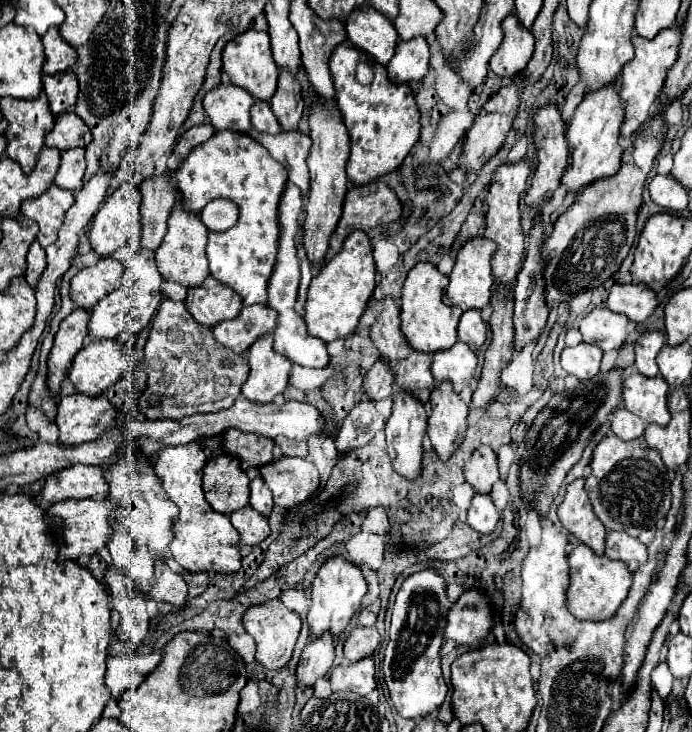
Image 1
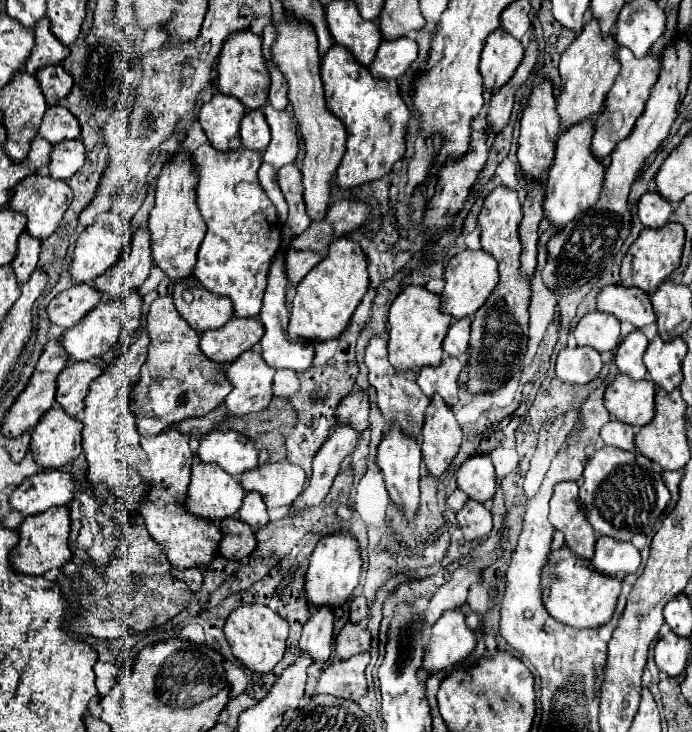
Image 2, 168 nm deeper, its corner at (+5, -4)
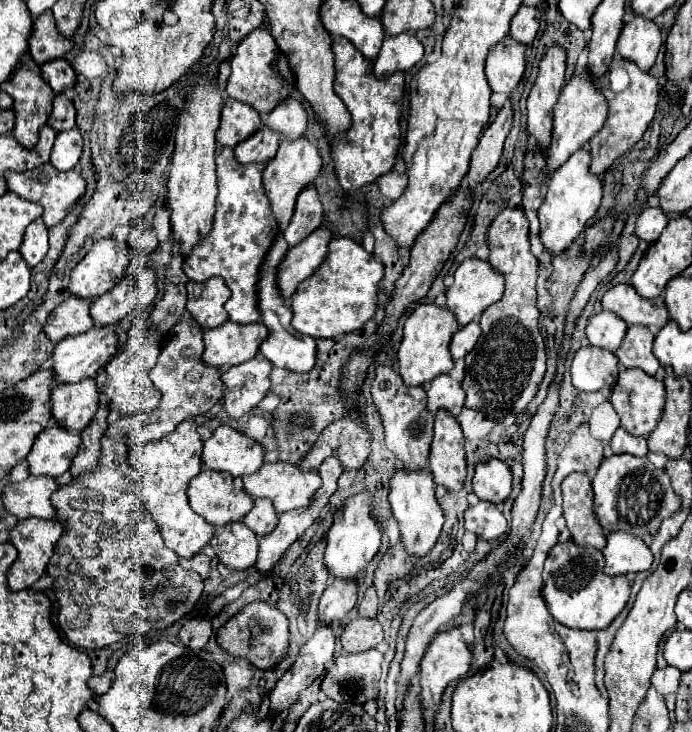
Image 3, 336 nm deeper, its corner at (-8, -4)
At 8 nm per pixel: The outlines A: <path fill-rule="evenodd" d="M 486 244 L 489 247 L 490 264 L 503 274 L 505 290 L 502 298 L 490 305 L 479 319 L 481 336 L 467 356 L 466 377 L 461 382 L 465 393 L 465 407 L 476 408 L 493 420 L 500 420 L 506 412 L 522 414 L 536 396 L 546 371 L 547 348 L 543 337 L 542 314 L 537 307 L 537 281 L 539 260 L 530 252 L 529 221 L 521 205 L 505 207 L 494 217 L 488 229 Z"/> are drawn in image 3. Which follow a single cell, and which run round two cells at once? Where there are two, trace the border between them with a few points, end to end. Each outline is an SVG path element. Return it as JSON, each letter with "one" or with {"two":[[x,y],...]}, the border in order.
{"A":"one"}

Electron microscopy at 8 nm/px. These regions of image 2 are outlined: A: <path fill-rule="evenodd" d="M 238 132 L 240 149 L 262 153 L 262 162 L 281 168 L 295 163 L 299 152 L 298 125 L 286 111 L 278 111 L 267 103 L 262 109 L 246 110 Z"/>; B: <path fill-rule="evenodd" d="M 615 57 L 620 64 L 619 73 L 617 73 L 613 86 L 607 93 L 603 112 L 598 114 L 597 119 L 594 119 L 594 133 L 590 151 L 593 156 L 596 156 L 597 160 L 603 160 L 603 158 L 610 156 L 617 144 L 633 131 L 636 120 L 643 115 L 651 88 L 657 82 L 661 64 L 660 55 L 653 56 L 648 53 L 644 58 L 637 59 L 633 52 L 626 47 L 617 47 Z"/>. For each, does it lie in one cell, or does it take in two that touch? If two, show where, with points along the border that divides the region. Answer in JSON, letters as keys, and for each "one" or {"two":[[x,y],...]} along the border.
{"A":{"two":[[262,109],[261,111],[269,126],[270,134],[270,139],[264,153]]},"B":"one"}

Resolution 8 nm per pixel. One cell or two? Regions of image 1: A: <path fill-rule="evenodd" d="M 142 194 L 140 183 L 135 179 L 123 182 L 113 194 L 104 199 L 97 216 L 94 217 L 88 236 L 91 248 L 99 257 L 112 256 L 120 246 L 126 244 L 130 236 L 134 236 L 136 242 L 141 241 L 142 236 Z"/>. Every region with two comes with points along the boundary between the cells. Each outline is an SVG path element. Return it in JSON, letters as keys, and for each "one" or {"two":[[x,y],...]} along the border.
{"A":"one"}

